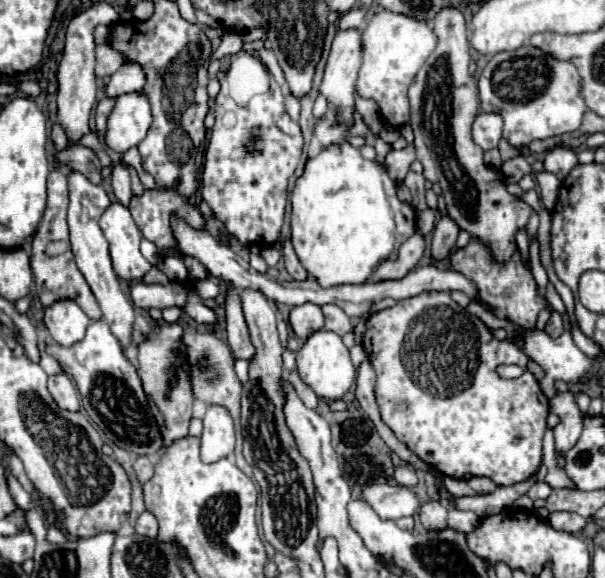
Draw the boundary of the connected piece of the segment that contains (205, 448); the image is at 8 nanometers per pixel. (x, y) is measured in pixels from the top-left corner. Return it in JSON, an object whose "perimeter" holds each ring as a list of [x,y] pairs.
{"perimeter":[[[210,406],[204,416],[204,430],[200,436],[202,462],[212,464],[234,454],[234,424],[226,408]]]}

